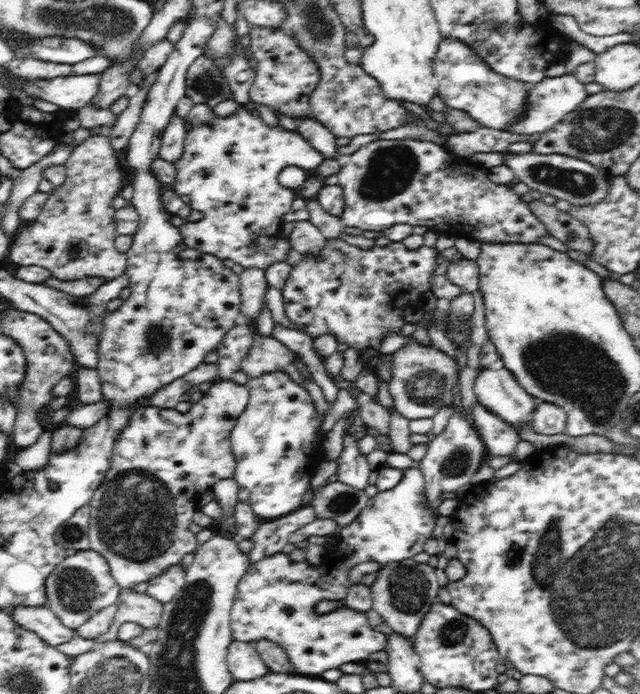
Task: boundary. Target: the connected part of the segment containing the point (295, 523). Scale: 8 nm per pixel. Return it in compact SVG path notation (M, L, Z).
M308 504L286 516L265 520L249 538L253 544L252 549L247 552L249 562L254 564L256 560L281 552L288 543L290 534L316 519L314 509Z

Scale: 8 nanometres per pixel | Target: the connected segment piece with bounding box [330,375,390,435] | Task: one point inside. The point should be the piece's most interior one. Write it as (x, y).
(373, 415)

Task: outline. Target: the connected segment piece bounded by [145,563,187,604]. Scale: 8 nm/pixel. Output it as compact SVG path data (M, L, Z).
M180 563L169 566L160 576L148 581L145 593L162 604L167 603L186 584L186 572Z

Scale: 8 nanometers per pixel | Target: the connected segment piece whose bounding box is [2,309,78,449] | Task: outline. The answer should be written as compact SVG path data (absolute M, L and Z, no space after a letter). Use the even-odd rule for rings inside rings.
M18 309L4 311L2 313L2 335L12 337L12 340L22 347L25 354L24 380L19 384L15 394L17 417L14 428L10 432L12 444L16 448L23 449L34 444L43 433L43 428L38 422L38 410L47 406L53 399L52 388L62 378L72 375L78 364L68 341L54 331L52 326L38 314Z

